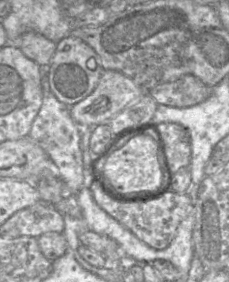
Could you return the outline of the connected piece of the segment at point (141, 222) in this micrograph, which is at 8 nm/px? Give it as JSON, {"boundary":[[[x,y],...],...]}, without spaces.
{"boundary":[[[94,182],[90,186],[92,196],[96,204],[101,207],[105,212],[110,216],[116,219],[119,223],[129,229],[138,239],[143,241],[145,244],[154,248],[156,250],[162,250],[169,246],[176,235],[177,228],[181,221],[190,213],[194,212],[194,223],[195,223],[195,214],[196,214],[196,203],[198,197],[198,190],[194,189],[194,184],[192,183],[187,191],[184,193],[177,192],[168,192],[164,195],[145,200],[143,202],[119,202],[108,195],[106,195],[101,189],[100,185],[97,182]]]}

